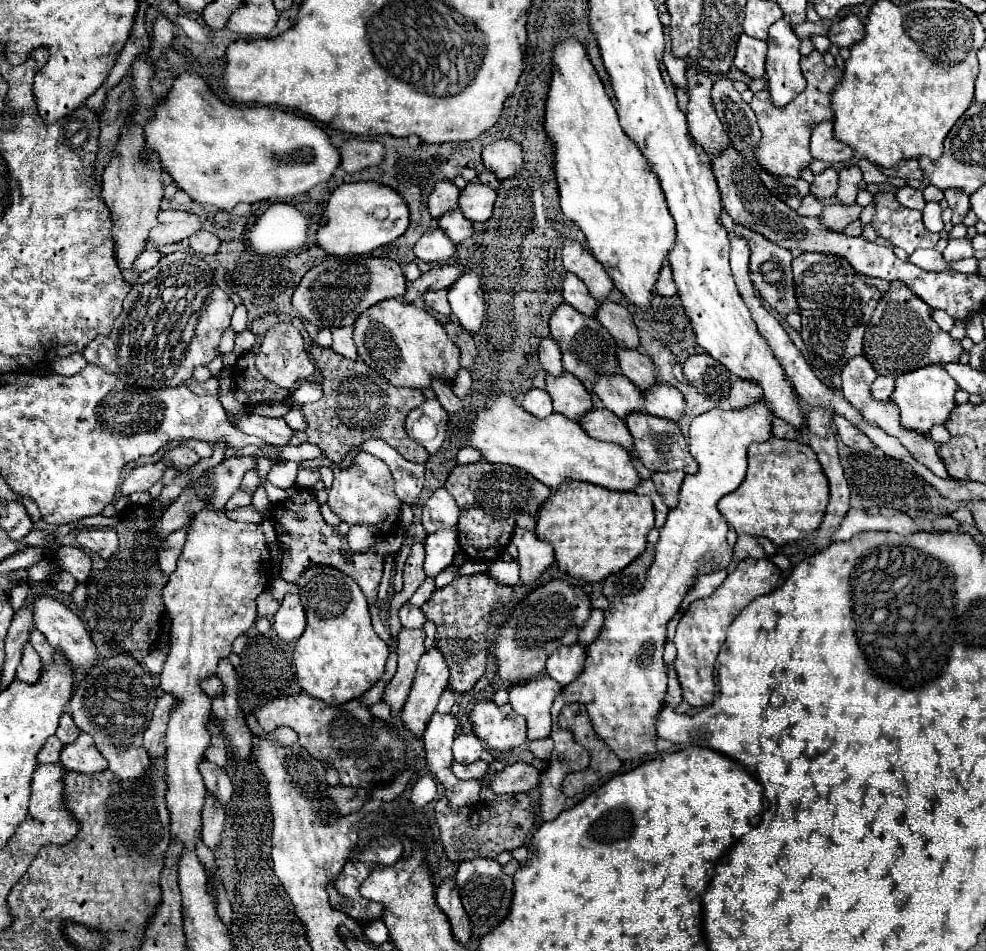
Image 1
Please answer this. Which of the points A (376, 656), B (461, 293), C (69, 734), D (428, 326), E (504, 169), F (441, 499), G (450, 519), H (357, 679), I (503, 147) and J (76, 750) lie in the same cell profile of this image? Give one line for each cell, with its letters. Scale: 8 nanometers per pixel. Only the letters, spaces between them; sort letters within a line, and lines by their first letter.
A H
B
C
D
E I
F G
J

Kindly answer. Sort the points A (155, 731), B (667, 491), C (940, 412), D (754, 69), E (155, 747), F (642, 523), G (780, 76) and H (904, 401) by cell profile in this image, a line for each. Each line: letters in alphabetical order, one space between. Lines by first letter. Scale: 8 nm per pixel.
A E
B
C H
D
F
G

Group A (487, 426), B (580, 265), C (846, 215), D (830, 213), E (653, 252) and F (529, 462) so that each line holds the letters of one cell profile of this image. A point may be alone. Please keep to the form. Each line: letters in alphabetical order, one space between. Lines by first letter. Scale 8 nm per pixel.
A F
B
C D
E

